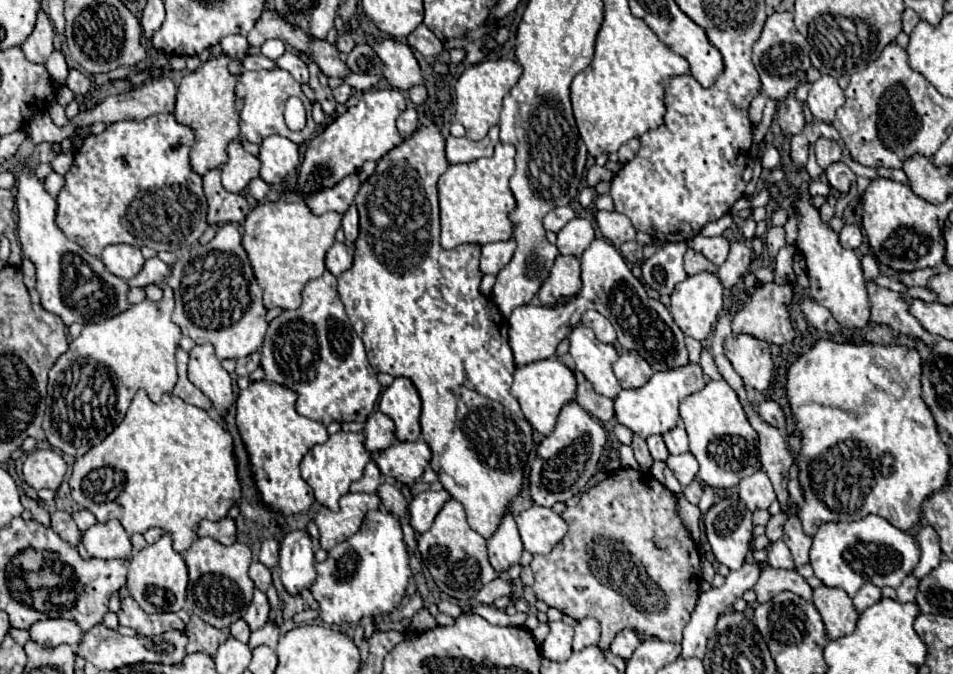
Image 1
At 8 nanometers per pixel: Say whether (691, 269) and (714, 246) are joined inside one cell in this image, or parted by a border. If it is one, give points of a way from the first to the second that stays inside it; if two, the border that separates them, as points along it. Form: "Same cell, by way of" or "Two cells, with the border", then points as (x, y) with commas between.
Two cells, with the border (689, 248), (702, 253), (717, 268)

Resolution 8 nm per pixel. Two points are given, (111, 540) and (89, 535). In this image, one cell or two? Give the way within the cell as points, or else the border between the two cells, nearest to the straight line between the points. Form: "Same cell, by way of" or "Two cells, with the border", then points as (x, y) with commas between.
Same cell, by way of (100, 532)

